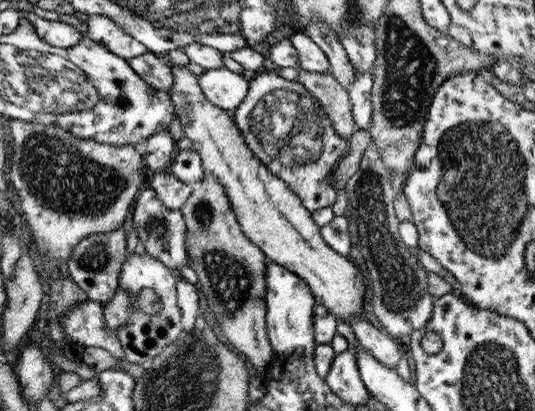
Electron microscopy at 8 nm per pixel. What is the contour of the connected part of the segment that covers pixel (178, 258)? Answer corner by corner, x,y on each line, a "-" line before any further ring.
144,186
139,191
134,207
133,227
139,237
140,249
149,257
155,257
155,260
161,261
169,270
181,270
185,265
189,265
185,241
186,223
180,210
165,207
165,204
156,197
156,191
148,186

